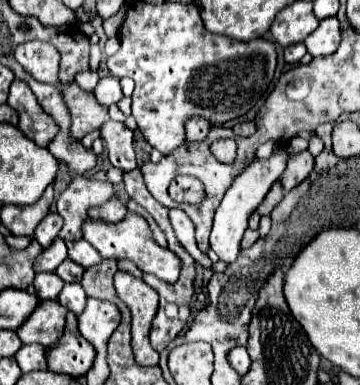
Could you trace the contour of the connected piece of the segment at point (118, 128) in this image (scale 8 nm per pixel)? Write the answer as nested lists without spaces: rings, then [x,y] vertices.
[[[108,120],[101,128],[101,138],[107,144],[109,160],[113,166],[123,168],[125,172],[137,168],[133,150],[133,132],[123,122]]]

